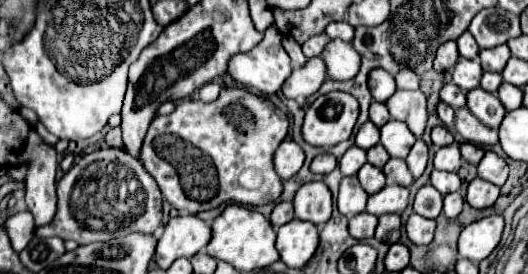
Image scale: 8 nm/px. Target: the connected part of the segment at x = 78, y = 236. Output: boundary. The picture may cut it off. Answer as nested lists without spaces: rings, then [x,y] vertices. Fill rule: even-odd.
[[[96,148],[84,154],[60,180],[58,180],[58,208],[48,226],[36,228],[36,236],[58,236],[78,244],[98,240],[122,238],[130,232],[154,234],[162,222],[162,194],[156,180],[144,166],[118,148]]]

